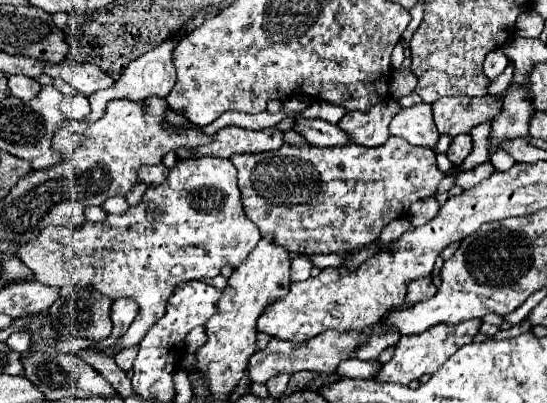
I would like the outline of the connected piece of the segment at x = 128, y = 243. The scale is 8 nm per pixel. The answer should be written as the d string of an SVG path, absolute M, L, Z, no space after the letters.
M203 156L179 160L171 168L165 184L149 186L141 202L129 208L125 214L109 214L103 222L85 222L81 228L49 226L37 236L37 240L21 244L17 250L17 258L33 270L35 280L41 284L95 288L97 292L107 294L113 300L129 298L139 304L139 316L131 322L131 328L117 340L115 346L101 352L107 358L115 358L117 352L139 344L139 340L147 334L155 320L165 314L167 300L177 284L193 278L215 278L227 264L237 268L239 264L243 264L243 260L257 246L259 240L259 228L245 216L241 206L235 166L225 158Z

